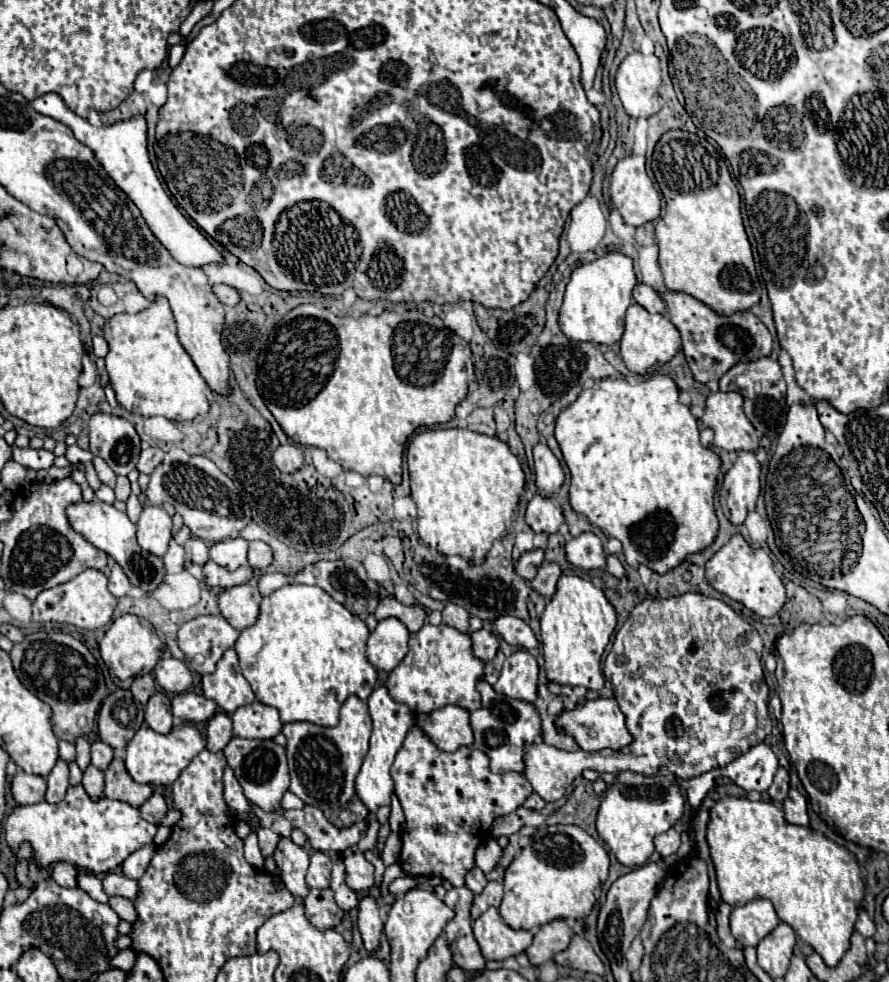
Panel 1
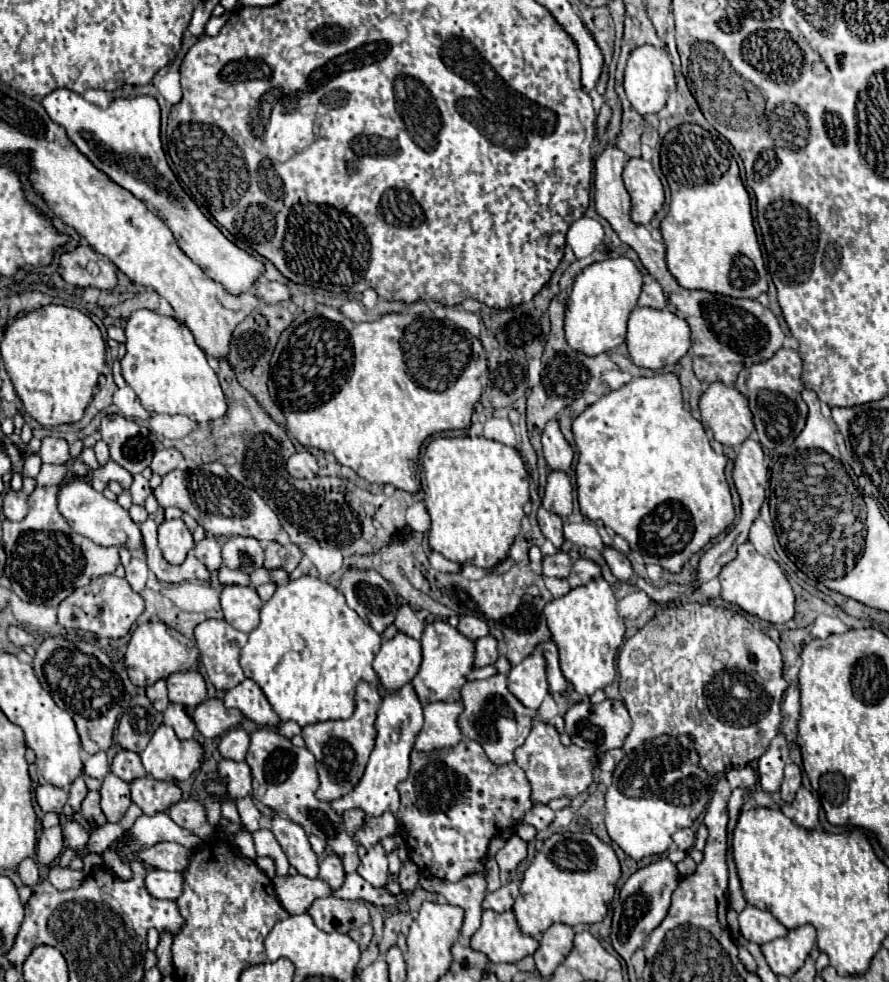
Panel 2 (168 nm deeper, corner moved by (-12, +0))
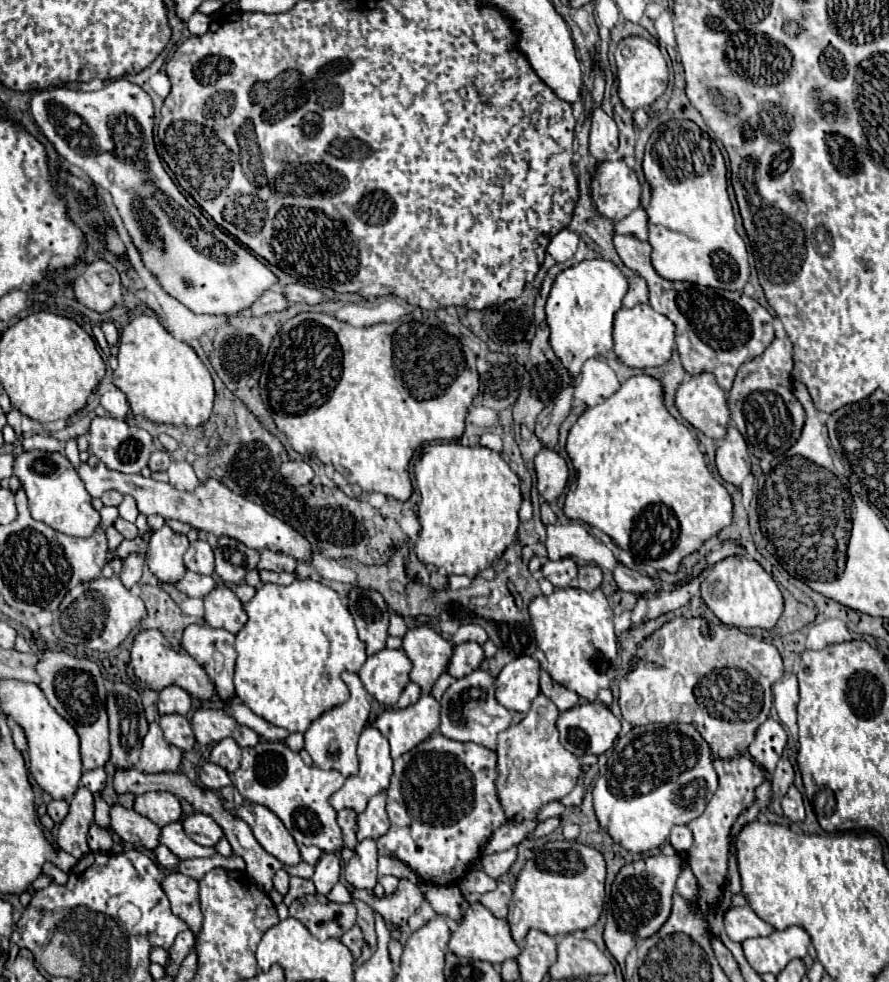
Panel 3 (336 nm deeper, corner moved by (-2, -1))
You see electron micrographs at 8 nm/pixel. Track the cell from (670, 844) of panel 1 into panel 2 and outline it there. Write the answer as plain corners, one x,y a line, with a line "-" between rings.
682,828
678,832
674,832
672,840
676,842
676,846
684,852
688,852
692,846
694,846
694,840
696,840
696,828

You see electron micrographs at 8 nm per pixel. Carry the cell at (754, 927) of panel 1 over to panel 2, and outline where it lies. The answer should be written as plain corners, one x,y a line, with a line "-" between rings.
746,906
740,912
740,934
750,942
766,944
774,938
786,936
788,930
768,910

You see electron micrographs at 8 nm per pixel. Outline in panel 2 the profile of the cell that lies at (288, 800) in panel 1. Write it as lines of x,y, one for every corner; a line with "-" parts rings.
406,684
404,688
388,694
382,700
382,706
378,710
376,744
374,744
374,750
370,754
370,762
366,766
366,772
360,778
360,782
354,786
354,792
334,800
332,808
340,814
346,810
352,810
352,808
360,808
368,816
382,816
384,812
396,814
400,808
400,794
398,794
396,786
398,786
398,782
402,782
408,776
410,752
414,748
414,740
422,728
422,722
424,722
422,704
420,704
412,684

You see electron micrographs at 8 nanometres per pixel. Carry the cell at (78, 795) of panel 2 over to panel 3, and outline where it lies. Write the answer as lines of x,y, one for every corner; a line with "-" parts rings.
80,785
74,797
68,799
70,813
64,817
58,829
58,845
62,851
74,855
76,859
84,857
90,849
86,843
88,827
94,819
94,805
92,805
92,793

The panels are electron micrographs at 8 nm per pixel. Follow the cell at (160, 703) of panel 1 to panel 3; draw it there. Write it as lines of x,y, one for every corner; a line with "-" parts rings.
172,713
172,715
160,715
158,717
158,725
164,731
164,739
168,743
176,745
182,751
192,749
192,745
196,743
192,727
190,727
190,721
184,715
176,715
176,713

